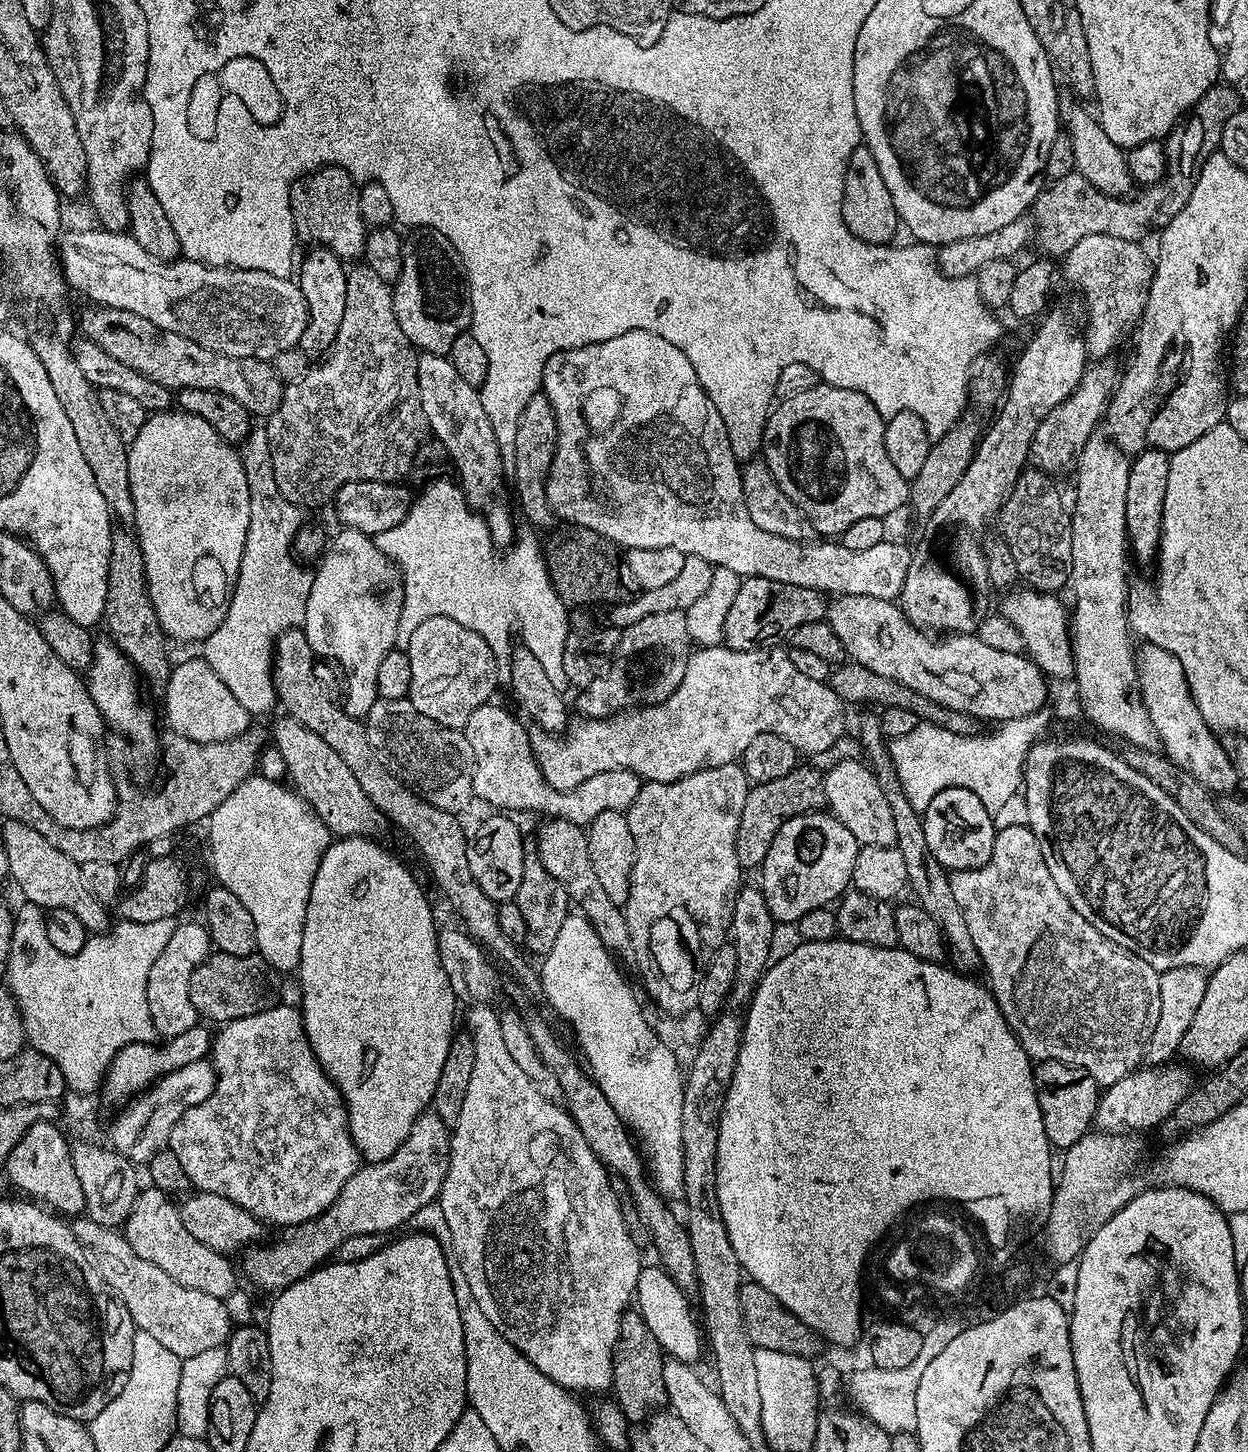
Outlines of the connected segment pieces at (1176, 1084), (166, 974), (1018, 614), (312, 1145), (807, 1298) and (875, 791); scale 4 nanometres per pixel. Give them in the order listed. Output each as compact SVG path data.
M1176 1063L1167 1066L1141 1066L1126 1078L1107 1085L1100 1093L1095 1127L1105 1134L1124 1134L1127 1128L1132 1132L1140 1132L1143 1128L1159 1129L1165 1118L1188 1097L1194 1084L1193 1069L1183 1063Z
M177 923L166 950L158 954L158 962L150 966L150 978L146 982L146 1002L150 1006L150 1018L161 1037L177 1036L197 1027L198 1017L194 1002L190 1002L190 974L213 951L214 945L203 923Z
M1021 587L1021 592L1012 592L998 608L999 615L1007 618L1010 622L1014 622L1014 626L1018 626L1018 634L1022 634L1024 639L1024 652L1033 662L1040 667L1040 671L1045 677L1064 676L1073 671L1073 654L1072 654L1072 637L1070 635L1070 612L1059 599L1059 595L1046 592L1043 590L1033 590L1031 587Z
M280 1002L275 1008L268 1008L250 1018L227 1021L221 1028L224 1029L220 1033L218 1031L215 1033L210 1053L212 1067L216 1070L216 1088L210 1094L210 1098L206 1098L206 1102L186 1110L174 1122L170 1130L168 1148L176 1155L178 1162L182 1162L182 1170L186 1170L186 1174L197 1189L222 1194L222 1198L230 1198L230 1202L242 1206L247 1212L257 1216L261 1222L268 1223L269 1220L272 1224L288 1224L284 1226L305 1224L307 1220L320 1216L334 1203L348 1179L362 1164L361 1154L354 1146L352 1135L348 1132L348 1107L344 1105L344 1095L336 1089L336 1083L324 1073L323 1066L318 1062L306 1038L304 1018L299 1007L292 1005L291 1008L290 1005Z
M843 938L826 942L800 942L797 945L797 948L790 949L780 961L777 959L769 963L756 985L755 992L752 993L751 1000L746 1005L744 1036L740 1039L738 1062L724 1099L718 1126L718 1158L716 1159L718 1210L722 1210L722 1222L726 1222L726 1234L730 1234L730 1246L734 1246L734 1254L738 1254L738 1262L746 1273L747 1279L766 1286L766 1290L770 1290L770 1294L774 1294L774 1298L778 1298L782 1306L786 1306L797 1318L806 1322L806 1326L814 1329L817 1336L825 1341L833 1340L836 1344L852 1346L857 1343L857 1340L852 1337L852 1328L856 1328L856 1271L860 1269L860 1260L864 1260L864 1248L868 1248L868 1240L876 1240L876 1236L880 1236L880 1231L884 1229L884 1224L889 1224L892 1216L900 1213L900 1208L912 1204L912 1200L920 1200L920 1196L960 1196L960 1200L968 1200L968 1204L972 1204L972 1212L976 1212L976 1216L984 1220L984 1228L988 1228L988 1236L992 1236L992 1244L1000 1244L1000 1240L1004 1240L1004 1244L1015 1244L1020 1248L1027 1236L1034 1235L1036 1228L1038 1232L1048 1223L1048 1211L1052 1209L1054 1191L1054 1164L1052 1168L1054 1149L1046 1138L1046 1126L1042 1126L1042 1110L1038 1106L1034 1061L1026 1054L1026 1050L1010 1030L995 995L983 983L980 985L978 981L972 980L976 978L947 963L935 964L929 960L923 960L899 946L875 948L869 944L850 942Z
M863 759L840 760L829 772L823 773L824 799L831 815L835 816L859 844L870 846L893 846L896 842L894 832L894 814L890 812L890 802L886 802L886 794L882 794L882 786L878 786L878 778L874 778L872 769Z

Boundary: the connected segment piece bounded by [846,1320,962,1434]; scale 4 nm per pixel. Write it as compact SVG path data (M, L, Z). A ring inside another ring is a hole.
M936 1320L929 1328L926 1328L922 1338L922 1347L919 1348L918 1355L908 1365L901 1366L899 1370L882 1370L875 1366L867 1366L868 1368L862 1369L861 1372L854 1373L852 1381L846 1384L846 1392L851 1403L869 1420L890 1434L915 1433L916 1411L918 1410L918 1378L922 1378L922 1370L926 1370L926 1366L930 1366L930 1361L948 1345L950 1338L958 1338L961 1327L961 1321Z

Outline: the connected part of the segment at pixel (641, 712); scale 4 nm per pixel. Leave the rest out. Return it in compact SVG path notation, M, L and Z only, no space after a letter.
M700 646L688 657L686 674L682 678L682 682L678 682L678 690L674 690L674 694L670 694L670 698L666 698L661 704L633 706L625 711L615 712L612 716L603 720L580 718L577 724L575 721L563 733L562 738L557 738L552 734L533 735L532 748L536 751L536 761L540 763L540 769L544 772L546 782L550 782L550 786L554 786L560 792L565 792L582 782L586 782L586 778L594 778L594 774L602 774L602 770L616 770L618 768L630 770L644 782L674 782L678 778L686 778L703 768L737 763L743 757L746 746L750 746L750 741L758 738L758 734L778 734L782 738L786 738L786 742L790 742L795 746L797 753L800 754L804 754L804 752L828 752L839 742L840 735L844 732L844 711L846 711L846 705L844 701L838 698L838 694L834 694L831 683L815 680L798 670L794 670L794 662L790 662L787 651L783 647L780 649L780 646L769 646L743 652L727 646L717 646L715 648Z

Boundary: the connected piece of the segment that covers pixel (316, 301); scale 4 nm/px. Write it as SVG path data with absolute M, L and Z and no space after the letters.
M316 246L311 251L313 252L298 264L298 283L308 307L308 325L298 346L310 358L320 358L334 346L334 338L338 338L338 326L342 326L342 314L346 314L348 274L345 261L335 256L330 249Z

